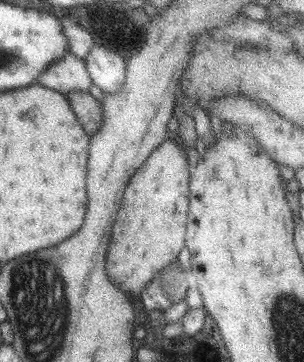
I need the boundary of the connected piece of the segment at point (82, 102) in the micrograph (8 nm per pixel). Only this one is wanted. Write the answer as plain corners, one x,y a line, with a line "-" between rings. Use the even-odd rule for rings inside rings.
73,91
66,95
75,118
90,136
101,126
101,103
86,91

